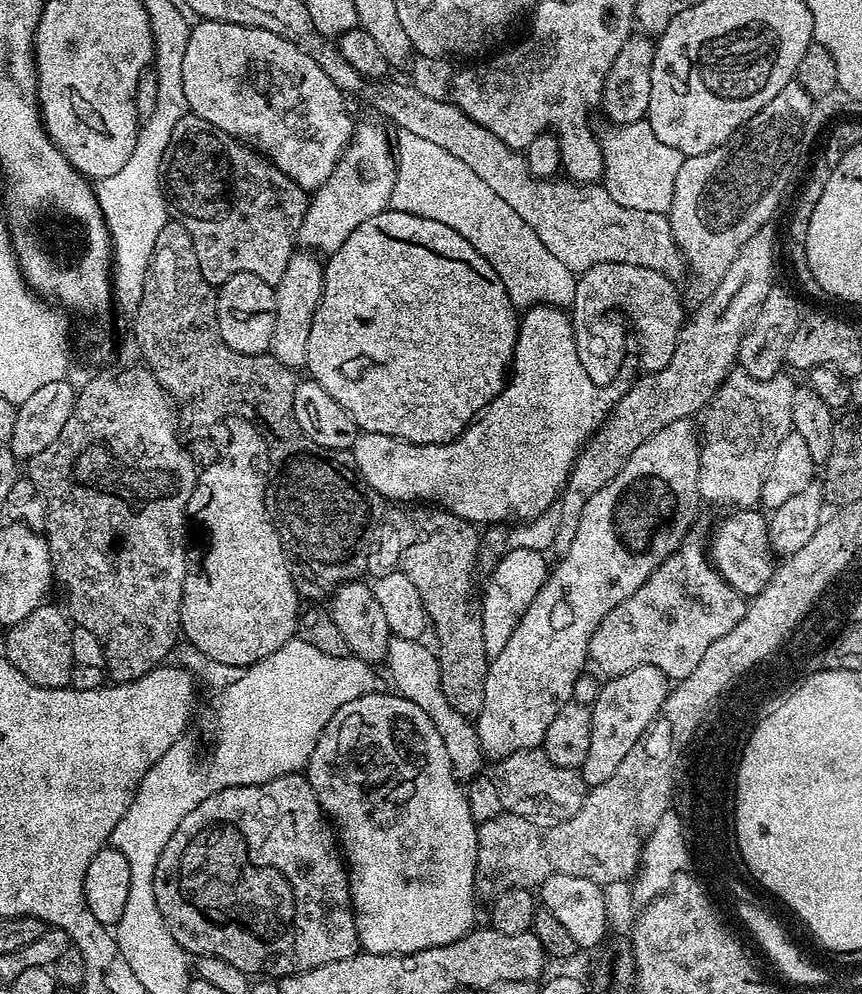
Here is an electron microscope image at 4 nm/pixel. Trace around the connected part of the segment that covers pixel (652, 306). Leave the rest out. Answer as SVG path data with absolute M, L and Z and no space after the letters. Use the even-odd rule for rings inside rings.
M602 262L579 273L574 302L570 308L575 321L587 321L597 314L619 314L636 331L640 364L645 373L662 370L674 354L678 334L684 327L686 311L673 281L646 266L626 266L626 262ZM632 323L632 324L631 324Z

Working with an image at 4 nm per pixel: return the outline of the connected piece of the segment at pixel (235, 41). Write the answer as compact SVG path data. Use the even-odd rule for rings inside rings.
M213 20L199 21L193 25L186 44L182 82L185 83L188 109L193 115L218 126L224 133L271 160L278 170L282 170L282 174L305 190L320 188L322 182L330 178L352 137L354 119L348 113L349 101L345 93L330 82L330 77L322 71L318 62L314 62L314 58L310 58L310 54L302 54L298 46L286 42L286 38L278 38L278 34L270 34L270 30Z

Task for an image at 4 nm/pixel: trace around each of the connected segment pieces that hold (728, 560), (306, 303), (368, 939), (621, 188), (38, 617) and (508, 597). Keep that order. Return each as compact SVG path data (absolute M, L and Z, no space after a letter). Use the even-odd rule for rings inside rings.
M755 507L729 511L729 516L712 532L706 555L727 584L745 598L759 597L768 588L774 571L774 553L768 541L768 516Z
M308 250L293 251L286 270L276 283L276 313L274 314L274 338L270 354L282 362L282 366L300 370L307 365L306 342L310 342L310 326L314 322L314 310L322 298L324 264L319 255Z
M392 690L371 692L362 698L354 698L354 702L346 702L326 722L322 734L318 738L318 746L314 746L314 754L310 754L310 762L306 775L314 794L320 803L325 817L334 825L338 833L338 844L346 861L348 886L352 890L352 911L356 914L356 938L359 947L370 954L390 954L405 956L407 952L426 950L434 946L446 946L458 938L462 938L477 927L476 920L476 859L478 858L477 821L471 816L467 791L452 768L450 757L446 755L446 746L438 730L434 730L434 722L426 718L426 713L414 702Z
M646 118L610 128L606 136L601 137L600 148L603 150L602 183L614 202L630 210L668 212L673 202L674 179L684 161L680 150L659 141Z
M45 602L39 604L34 614L26 614L22 622L11 625L7 629L8 637L4 640L2 654L39 688L67 688L72 682L73 663L70 638L73 625L61 609L60 612L52 605L52 602Z
M509 547L504 557L498 562L498 566L487 575L488 585L484 588L485 600L482 600L484 614L484 637L488 640L489 657L502 654L502 646L510 634L514 634L514 626L526 614L530 602L534 602L534 594L542 590L542 586L548 580L550 560L543 556L536 548L512 548Z

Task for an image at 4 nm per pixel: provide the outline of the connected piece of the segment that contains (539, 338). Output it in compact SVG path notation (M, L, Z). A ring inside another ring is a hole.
M535 304L527 309L519 317L516 330L516 345L510 365L510 375L505 383L504 389L492 399L483 410L478 413L475 420L468 425L466 431L445 444L415 444L394 438L390 434L370 434L369 432L360 432L356 441L352 443L351 453L352 461L356 463L356 470L385 501L392 500L428 500L429 505L437 508L445 508L450 514L454 514L463 520L469 520L471 524L477 526L500 526L505 522L503 520L532 520L535 516L540 516L548 507L557 503L558 497L564 491L564 483L568 481L568 475L572 473L572 467L576 464L576 457L580 455L580 449L588 443L593 432L604 422L604 417L608 415L613 403L612 388L608 386L601 387L595 384L586 374L582 362L578 358L576 349L576 332L574 331L573 321L569 313L562 308L554 308L551 304Z

